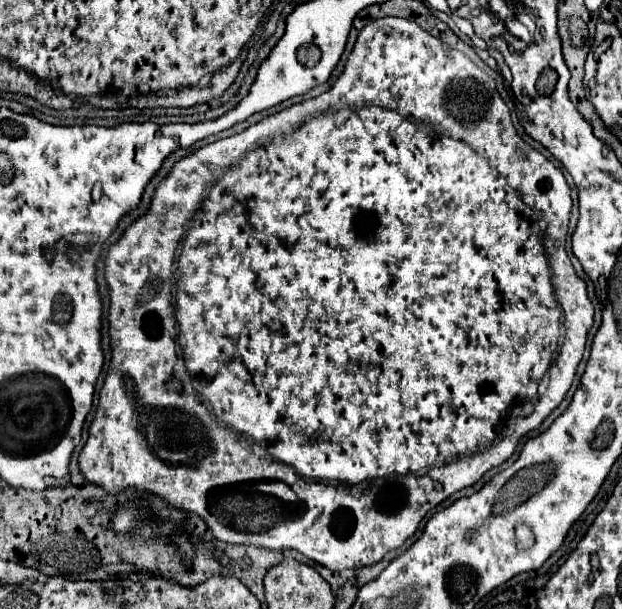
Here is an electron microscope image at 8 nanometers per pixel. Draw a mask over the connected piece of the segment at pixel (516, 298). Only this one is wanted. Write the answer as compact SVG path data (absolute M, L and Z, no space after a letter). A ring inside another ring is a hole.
M384 17L384 19L378 19L378 21L372 21L372 23L368 23L368 25L366 25L366 27L364 27L364 29L362 29L362 31L360 31L360 33L358 33L358 39L356 39L356 45L354 45L354 49L352 49L352 53L350 53L350 57L348 57L348 61L346 61L346 65L344 65L344 71L342 71L342 73L340 73L340 77L338 77L338 79L336 79L336 83L334 83L334 85L332 85L332 87L330 87L330 89L328 89L328 91L326 91L326 93L322 93L322 95L318 95L318 97L314 97L314 99L308 99L308 101L302 101L302 103L296 103L296 105L292 105L292 107L288 107L288 109L282 109L282 111L280 111L280 113L276 113L276 115L270 115L270 117L266 117L266 119L262 119L262 121L258 121L258 123L254 123L254 125L250 125L250 127L248 127L248 129L244 129L244 131L242 131L242 133L238 133L238 135L232 135L232 137L226 137L226 139L220 139L220 141L214 141L214 143L210 143L210 145L206 145L206 147L200 147L200 149L198 149L198 151L194 151L194 153L190 153L190 155L186 155L186 157L182 157L182 159L180 159L180 161L178 161L178 163L176 163L176 165L174 165L174 167L172 167L172 171L170 171L170 173L168 173L168 175L166 175L166 177L164 177L164 179L162 179L162 181L160 181L160 185L158 185L158 187L156 187L156 191L154 191L154 195L152 195L152 201L150 201L150 209L148 209L148 211L146 211L146 213L144 213L144 215L140 215L140 217L138 217L138 219L136 219L136 221L134 221L134 223L132 223L132 225L130 225L130 227L128 227L128 229L126 229L126 231L124 231L124 233L122 233L122 237L120 237L120 239L118 239L118 241L116 241L116 243L114 243L114 245L112 245L112 247L110 247L110 251L108 251L108 255L106 255L106 269L104 269L104 277L106 277L106 285L108 285L108 291L110 291L110 313L108 313L108 323L110 323L110 347L112 347L112 357L110 357L110 367L108 367L108 373L106 373L106 379L104 379L104 387L102 387L102 391L100 391L100 403L98 403L98 409L96 409L96 417L94 417L94 421L92 421L92 425L90 425L90 431L88 431L88 433L90 433L90 435L88 435L88 441L86 441L86 445L84 445L84 447L82 447L82 451L80 451L80 455L78 455L78 465L80 465L80 473L82 473L82 475L84 475L84 479L86 479L86 481L88 481L88 483L92 483L92 485L98 485L98 487L102 487L102 489L104 489L104 491L106 491L106 493L110 493L110 495L116 495L116 493L120 493L120 491L122 491L122 489L142 489L142 491L148 491L148 493L152 493L152 495L156 495L156 497L160 497L160 499L164 499L164 501L166 501L166 503L168 503L168 505L170 505L170 507L176 507L176 509L182 509L182 511L190 511L190 513L194 513L194 515L198 515L198 517L202 517L202 519L204 519L204 523L206 523L206 527L208 527L208 531L212 531L212 535L214 535L214 539L218 539L218 541L230 541L230 543L234 543L234 545L256 545L256 547L262 547L262 549L272 549L272 551L280 551L280 549L296 549L296 551L300 551L300 553L302 553L302 555L306 555L306 557L308 557L308 559L312 559L312 561L316 561L316 563L320 563L320 565L324 565L324 567L328 567L328 569L330 569L330 571L342 571L342 569L362 569L362 567L370 567L370 565L376 565L376 563L378 563L378 561L382 561L382 557L384 557L384 555L386 555L386 553L388 553L388 551L392 551L392 549L398 549L398 547L402 547L402 543L404 543L404 541L406 541L406 539L408 539L408 537L412 537L412 535L414 535L414 533L416 533L416 529L418 529L418 525L420 525L420 521L422 521L422 519L424 519L424 517L426 517L426 513L428 513L428 511L430 511L430 509L434 509L434 507L438 507L438 505L440 505L440 503L442 503L442 501L444 501L444 499L448 499L448 497L450 497L450 495L454 495L454 493L456 493L456 491L462 491L462 489L466 489L466 487L470 487L470 485L474 485L474 483L476 483L476 481L480 481L480 479L482 479L482 475L484 475L484 473L486 473L486 471L488 471L488 469L492 469L492 467L498 467L498 465L500 465L500 463L504 463L504 461L506 461L506 459L508 459L508 457L510 457L510 455L512 455L512 453L514 453L514 449L516 449L516 445L518 445L518 442L519 442L519 440L520 440L520 439L521 439L521 438L522 438L522 437L523 437L523 436L524 436L524 435L525 435L525 434L527 434L527 433L529 433L529 432L531 432L531 431L532 431L532 429L536 429L536 427L540 427L540 423L542 423L542 421L544 421L544 419L546 419L546 417L548 417L548 415L550 415L550 413L552 413L552 411L554 411L554 409L556 409L556 407L558 407L558 405L560 405L560 403L562 403L562 399L564 399L564 395L566 395L566 393L568 393L568 389L570 389L570 387L572 387L572 381L574 381L574 375L576 375L576 367L578 367L578 363L580 363L580 359L582 359L582 355L584 355L584 347L586 347L586 337L588 337L588 331L590 331L590 327L592 327L592 323L594 323L594 305L592 305L592 301L590 301L590 299L588 299L588 293L586 293L586 283L584 283L584 281L582 281L582 279L580 279L580 277L578 277L578 275L576 275L576 273L574 273L574 267L572 267L572 263L570 263L570 259L568 259L568 255L566 255L566 249L564 249L564 239L566 239L566 233L568 233L568 223L570 223L570 209L572 209L572 199L570 199L570 187L568 187L568 183L566 183L566 179L564 179L564 175L562 175L562 171L560 171L560 169L556 169L556 167L554 167L554 165L552 165L552 163L550 163L550 161L548 161L548 159L546 159L546 157L544 157L544 155L540 155L540 153L538 153L538 151L536 151L536 149L532 149L532 147L530 147L530 145L528 145L528 143L526 143L526 141L524 141L524 139L520 139L520 137L518 137L518 133L516 133L516 129L514 129L514 125L512 125L512 119L510 119L510 111L508 111L508 107L506 107L506 105L504 105L504 101L502 101L502 97L500 97L500 93L498 93L498 89L496 89L496 81L494 81L494 79L492 79L492 77L490 77L490 75L486 75L486 73L484 73L484 71L482 71L482 69L478 69L478 67L476 67L476 65L474 65L474 63L472 63L472 61L470 61L470 59L468 59L468 57L466 57L466 55L464 55L464 53L460 53L460 51L456 51L456 49L450 49L450 47L448 47L448 45L442 45L442 41L438 41L438 39L436 39L436 37L432 37L432 35L430 35L430 33L426 33L426 31L424 31L424 29L422 29L422 27L418 27L418 25L414 25L414 23L412 23L412 21L406 21L406 19L400 19L400 17ZM424 123L432 123L432 125L438 125L438 127L440 127L440 129L442 129L442 133L446 133L446 135L448 135L448 137L446 137L446 135L442 135L442 133L436 133L436 131L434 131L434 129L432 129L432 127L430 127L430 125L424 125ZM286 129L296 129L296 131L292 131L292 133L288 133L288 135L284 135L284 137L282 137L282 139L274 139L274 141L270 141L270 143L268 143L268 145L264 145L264 143L266 143L266 137L278 137L278 133L286 133ZM208 165L220 165L220 167L226 167L226 165L232 165L232 167L228 167L228 168L224 168L224 169L225 169L225 173L224 173L224 175L222 175L222 177L221 177L221 178L216 178L216 181L215 181L215 182L214 182L214 185L208 185L208 187L207 187L207 189L206 189L206 183L210 183L210 181L214 181L214 175L212 175L212 173L210 173L210 169L208 169ZM534 213L536 213L536 215L538 215L538 217L540 217L540 221L542 221L542 227L544 227L544 231L546 231L546 237L544 237L544 247L546 247L546 249L548 249L548 259L546 259L546 255L544 255L544 247L542 247L542 229L540 229L540 225L538 225L538 217L536 217L536 215L534 215ZM562 311L564 311L564 317L566 317L566 339L564 339L564 343L562 343L562 349L560 349L560 355L558 355L558 357L556 357L556 361L554 361L554 355L556 355L556 353L558 353L558 341L560 341L560 327L562 327ZM179 361L181 361L181 363L184 363L184 367L186 367L186 371L187 371L187 372L174 372L174 370L173 370L173 377L172 377L172 369L174 369L174 368L175 368L175 366L176 366L176 364L177 364L177 363L178 363L178 362L179 362ZM548 369L550 369L550 385L548 385L548 391L546 391L546 395L544 395L544 397L540 397L540 399L538 399L538 403L536 403L536 407L534 407L534 413L532 413L532 415L528 415L528 416L527 416L527 417L520 417L520 418L518 418L518 419L517 419L517 420L516 420L516 424L515 424L515 431L514 431L514 435L504 435L504 436L503 436L503 437L502 437L502 438L501 438L501 439L500 439L500 441L498 441L498 443L494 443L494 445L490 445L490 443L492 443L492 441L494 441L494 439L496 439L496 433L498 433L498 427L500 427L500 423L502 423L502 419L506 419L506 417L510 417L510 415L512 415L512 413L518 413L518 411L520 411L520 409L522 409L522 405L524 405L524 403L526 403L526 401L532 401L532 399L534 399L534 397L536 397L536 395L538 395L538 383L540 383L540 373L542 373L542 377L544 377L544 373L546 373L546 371L548 371ZM172 386L173 386L173 387L178 387L178 388L179 388L179 394L178 394L178 399L174 399L174 403L172 403ZM198 397L200 397L200 401L202 401L202 403L206 403L206 405L210 405L210 407L212 407L212 413L214 413L214 415L216 415L216 417L218 417L218 419L220 419L220 421L222 421L222 423L224 423L224 425L226 425L226 427L228 427L228 429L226 429L226 427L224 427L224 425L218 425L218 421L214 421L214 415L212 415L212 413L210 413L210 409L206 409L206 405L202 405L202 403L200 403L200 401L198 401ZM251 444L256 444L256 445L260 445L260 447L262 447L262 449L266 449L266 451L268 451L268 453L270 453L270 455L272 455L272 459L276 459L276 461L280 461L280 463L276 463L276 461L270 461L270 459L258 459L258 457L259 457L259 456L257 456L257 457L256 457L256 455L254 455L254 453L252 453L252 448L251 448L251 449L250 449L250 447L251 447ZM288 465L290 465L290 467L294 467L294 469L296 469L296 473L298 473L298 475L302 475L302 477L310 477L310 479L316 479L316 481L302 481L302 477L298 477L298 475L296 475L296 473L294 473L294 469L290 469L290 467L288 467ZM424 469L430 469L430 471L428 471L428 475L422 475L422 477L388 477L388 475L406 475L406 473L416 473L416 471L424 471ZM318 481L334 481L334 483L340 483L340 485L338 485L338 487L332 487L332 485L322 485L322 483L318 483ZM362 481L374 481L374 485L370 485L370 487L368 487L368 489L366 489L366 491L364 491L364 493L362 493L362 497L354 497L354 495L352 495L352 493L350 493L350 489L346 489L346 487L342 487L342 485L358 485L358 483L362 483ZM276 485L288 485L288 487L290 487L290 489L292 489L292 491L294 491L294 493L290 493L290 497L296 497L296 499L294 499L294 501L288 501L288 503L284 503L284 501L280 501L280 491L276 491Z

